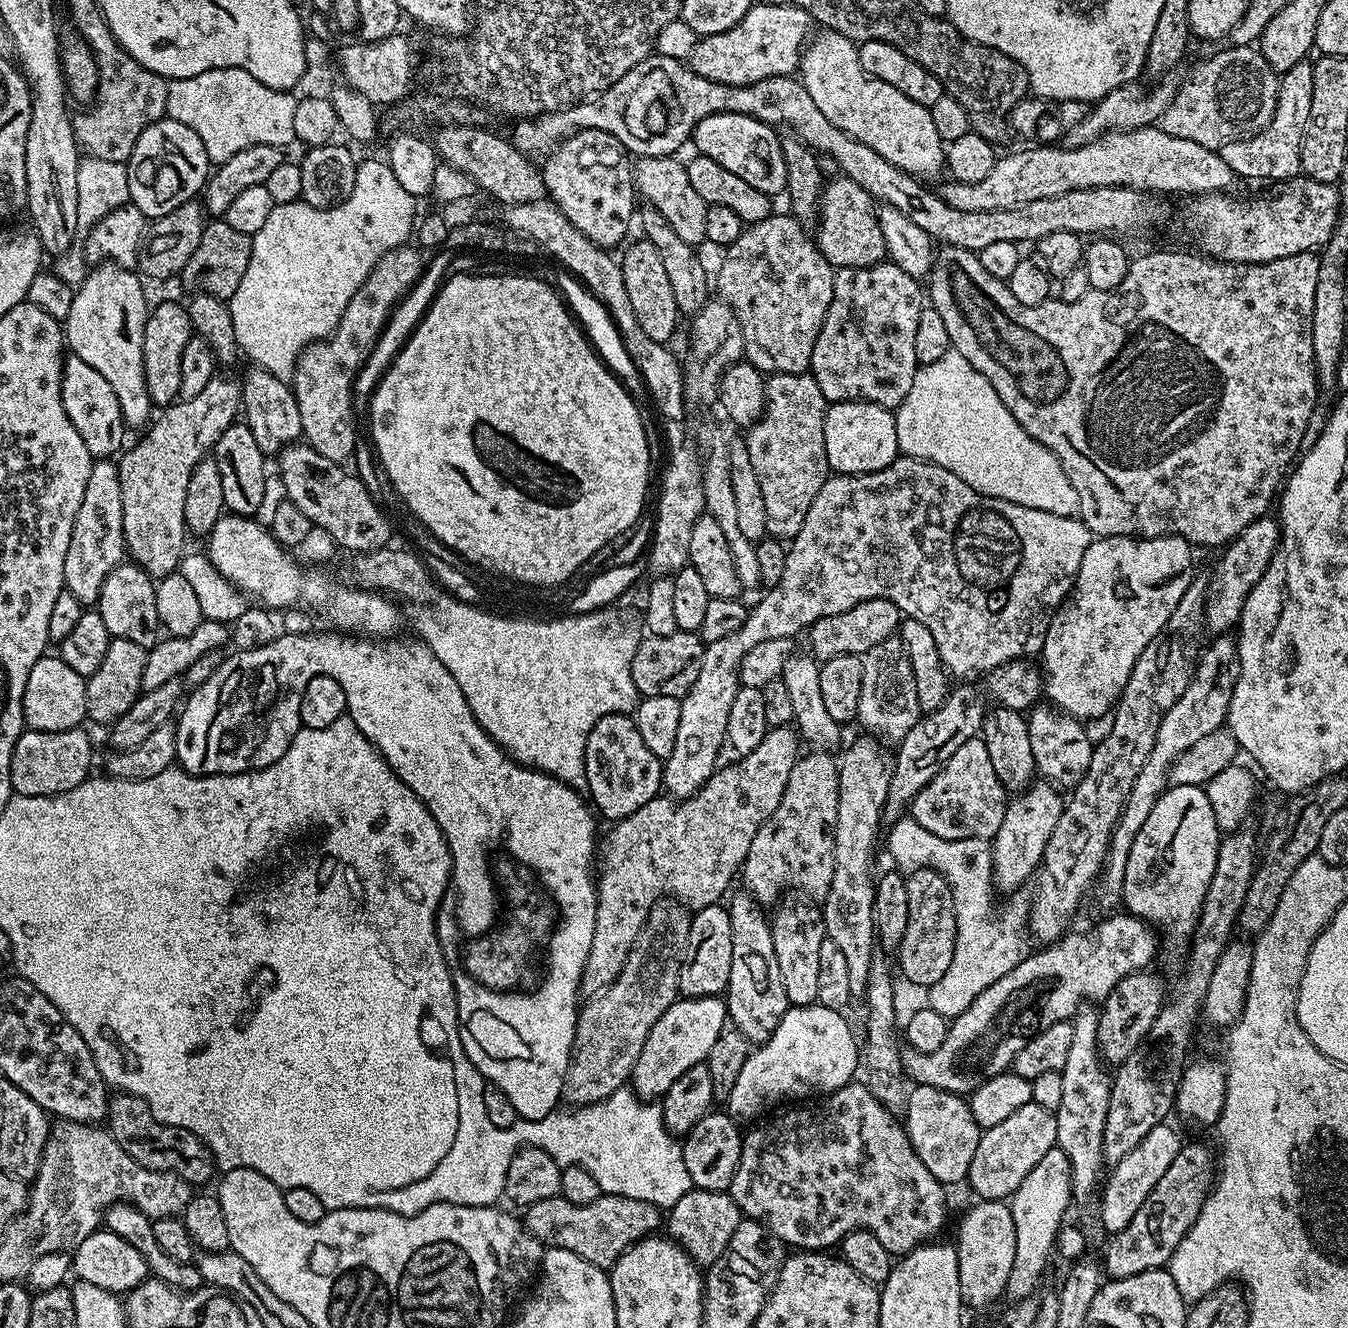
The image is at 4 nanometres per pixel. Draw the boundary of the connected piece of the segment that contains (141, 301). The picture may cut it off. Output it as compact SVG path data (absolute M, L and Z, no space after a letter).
M111 262L103 263L81 282L80 288L78 284L73 291L70 314L62 322L66 348L71 355L94 366L94 370L110 382L114 395L118 397L118 406L122 406L125 425L129 429L143 429L154 412L152 399L146 390L142 362L142 338L146 334L150 311L148 296L144 293L145 281L133 269Z

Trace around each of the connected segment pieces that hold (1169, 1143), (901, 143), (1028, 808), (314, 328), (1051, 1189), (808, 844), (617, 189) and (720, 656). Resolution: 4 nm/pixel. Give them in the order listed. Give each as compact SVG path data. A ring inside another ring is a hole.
M1165 1122L1154 1126L1154 1130L1150 1130L1150 1134L1146 1134L1146 1138L1142 1138L1142 1142L1138 1142L1138 1146L1134 1146L1134 1150L1126 1154L1126 1158L1122 1158L1122 1162L1111 1165L1099 1193L1100 1221L1105 1233L1115 1234L1124 1230L1146 1201L1147 1195L1158 1185L1162 1174L1169 1169L1170 1162L1182 1145L1182 1139L1170 1125L1171 1123Z
M820 30L809 39L800 58L798 79L814 98L818 110L850 138L870 146L874 154L882 154L921 182L932 182L946 168L946 144L934 126L931 108L922 106L894 86L866 74L860 65L858 47L837 32Z
M1047 782L1033 783L1023 794L1013 795L1009 799L1002 826L998 826L990 841L992 879L999 891L1001 888L1004 892L1012 892L1015 888L1022 887L1027 880L1029 883L1033 879L1040 861L1044 859L1046 842L1050 842L1050 834L1054 834L1058 818L1062 818L1065 803L1065 797Z
M361 159L356 165L354 190L350 194L350 198L346 201L346 206L304 210L304 213L300 216L300 220L279 220L279 218L268 220L266 226L262 226L262 230L258 230L252 236L250 266L246 266L246 274L242 274L242 282L238 282L238 290L234 290L232 299L227 301L230 318L234 318L234 338L236 339L237 349L243 355L245 352L252 359L251 363L255 367L265 368L270 374L274 374L274 378L278 378L279 380L291 381L294 370L296 369L296 360L302 354L304 347L307 344L312 344L315 340L328 339L336 331L336 327L346 310L346 306L350 306L350 298L354 298L354 294L358 294L358 286L362 286L362 282L366 282L370 270L374 270L377 262L390 250L409 243L408 235L410 237L413 235L414 221L417 219L416 204L418 204L417 197L411 196L406 190L402 190L401 183L394 178L394 172L388 163L383 159Z
M1057 1146L1050 1150L1050 1154L1044 1155L1042 1162L1038 1162L1038 1166L1030 1170L1030 1174L1026 1174L1022 1186L1018 1186L1018 1190L1010 1198L1016 1245L1014 1266L1010 1266L1010 1278L1006 1289L1009 1301L1025 1300L1041 1287L1039 1284L1044 1276L1044 1267L1047 1266L1048 1259L1053 1259L1056 1235L1065 1223L1064 1215L1068 1212L1068 1204L1070 1208L1072 1203L1070 1162L1068 1155Z
M808 750L797 759L794 770L790 770L790 778L786 782L786 790L782 794L782 802L778 802L778 810L762 822L758 834L754 834L754 842L750 842L750 850L744 859L742 869L743 887L747 893L761 906L775 905L780 895L787 888L797 888L805 892L805 897L816 902L823 902L830 890L830 882L834 878L834 834L838 822L838 782L840 769L835 755L828 750Z
M582 130L561 140L551 152L547 153L543 161L545 164L542 164L544 187L551 203L555 204L561 214L590 242L605 250L615 249L615 244L625 243L624 235L627 234L631 224L633 227L634 213L638 208L638 193L636 185L632 183L633 165L630 160L628 164L627 159L629 160L629 157L620 143L610 134L602 130Z
M901 455L890 466L882 470L874 470L857 476L842 476L839 474L829 475L828 480L818 490L818 498L810 502L810 510L806 510L806 522L802 522L802 530L787 545L788 557L786 558L786 570L782 579L767 589L764 597L748 609L746 622L742 624L742 630L730 634L727 638L718 638L718 642L707 645L702 654L702 670L698 670L698 678L694 678L694 686L680 700L682 718L678 718L678 739L674 742L674 750L662 764L662 788L667 795L677 801L687 800L693 796L708 779L716 773L720 756L720 747L725 747L728 735L728 719L730 718L730 706L734 703L734 694L742 687L740 678L737 676L739 664L744 655L748 654L758 642L769 641L770 639L796 638L796 635L803 633L818 618L830 618L830 614L842 614L842 610L850 610L850 606L858 606L860 600L870 598L886 598L898 606L898 610L909 620L922 622L930 630L934 642L938 642L938 654L942 658L944 668L949 677L958 679L960 682L972 682L976 675L993 672L1006 662L1011 660L1023 660L1025 658L1036 658L1043 653L1044 643L1048 627L1052 621L1053 614L1060 608L1065 600L1069 599L1072 585L1076 583L1076 575L1082 566L1082 558L1086 550L1093 542L1092 531L1086 527L1083 520L1075 516L1059 516L1050 514L1046 510L1034 510L1030 506L1018 506L1014 502L1006 502L1002 498L983 496L976 492L962 478L950 474L937 464L930 464L927 460L916 460L913 456Z

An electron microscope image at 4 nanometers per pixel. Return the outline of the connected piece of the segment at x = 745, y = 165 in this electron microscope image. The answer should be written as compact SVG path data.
M719 112L718 114L710 114L706 118L702 118L693 129L691 143L696 143L695 151L706 158L714 158L714 162L718 162L718 166L730 170L734 174L738 174L738 178L744 179L750 186L755 186L758 190L762 190L762 194L773 198L779 197L780 192L786 189L786 158L782 158L782 146L780 145L780 136L777 129L771 124L764 124L760 120L755 120L752 116L746 114L738 114L737 112Z

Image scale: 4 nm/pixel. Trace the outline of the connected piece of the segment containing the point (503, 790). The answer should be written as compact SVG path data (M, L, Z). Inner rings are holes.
M336 630L327 631L292 632L289 636L280 634L268 645L259 646L257 649L236 650L232 652L233 656L225 655L221 664L210 674L209 680L202 682L200 688L192 690L179 709L178 719L175 721L176 764L192 776L229 776L239 772L257 772L260 768L278 762L282 751L280 700L286 699L287 696L300 697L306 690L306 682L310 682L310 678L315 676L334 678L346 694L348 707L346 714L354 722L354 726L358 726L363 736L381 752L384 761L394 770L396 777L428 807L434 822L438 822L448 843L448 849L452 855L452 879L448 889L444 892L444 897L440 899L440 908L436 912L436 937L448 971L452 973L452 985L456 991L456 1024L460 1027L460 1041L464 1047L464 1055L470 1058L470 1062L479 1070L487 1083L498 1086L498 1090L502 1090L502 1094L506 1094L506 1098L514 1102L517 1117L528 1122L543 1121L546 1114L557 1111L562 1100L560 1091L572 1057L578 1005L582 1000L580 979L584 973L586 958L590 954L590 942L594 942L597 881L594 875L594 861L598 856L597 817L589 801L577 789L536 768L527 768L525 764L512 759L500 745L495 744L474 718L466 702L466 694L462 694L458 682L454 682L454 674L450 674L450 670L446 670L446 666L442 666L442 662L438 662L438 658L434 658L432 651L419 639L361 638L356 634L341 634Z

